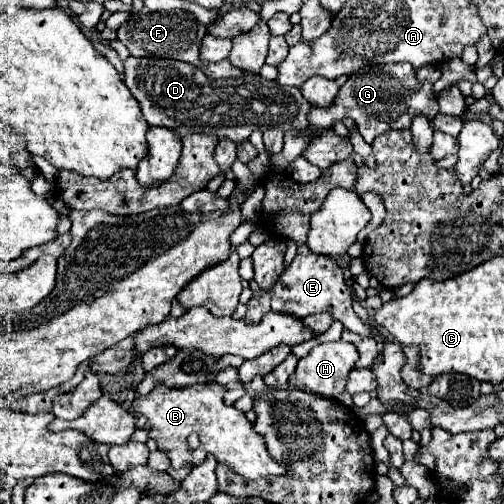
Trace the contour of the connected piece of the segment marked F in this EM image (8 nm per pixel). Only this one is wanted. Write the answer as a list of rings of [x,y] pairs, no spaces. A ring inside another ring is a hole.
[[[147,8],[141,10],[131,10],[131,18],[123,22],[117,30],[117,40],[123,42],[131,56],[157,56],[157,58],[171,58],[171,60],[181,60],[197,66],[203,70],[205,76],[209,78],[233,78],[233,76],[243,76],[245,72],[237,70],[231,66],[227,60],[221,62],[203,62],[199,58],[199,48],[195,48],[193,38],[203,38],[207,34],[207,26],[199,24],[197,18],[191,12],[185,10],[173,10],[173,12],[151,12]]]

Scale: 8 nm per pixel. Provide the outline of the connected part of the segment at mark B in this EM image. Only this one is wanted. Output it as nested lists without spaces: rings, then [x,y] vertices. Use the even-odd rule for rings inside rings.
[[[195,384],[181,390],[169,390],[167,386],[157,386],[157,390],[149,392],[145,398],[137,398],[133,408],[147,416],[145,430],[149,430],[149,438],[153,438],[163,450],[173,468],[181,466],[199,466],[207,454],[213,454],[219,464],[227,464],[233,472],[245,478],[263,478],[263,476],[281,476],[287,474],[287,468],[277,464],[265,446],[265,440],[253,430],[253,424],[239,412],[235,406],[227,406],[223,402],[225,388],[219,384]],[[195,432],[199,434],[199,448],[187,448],[187,436]]]

